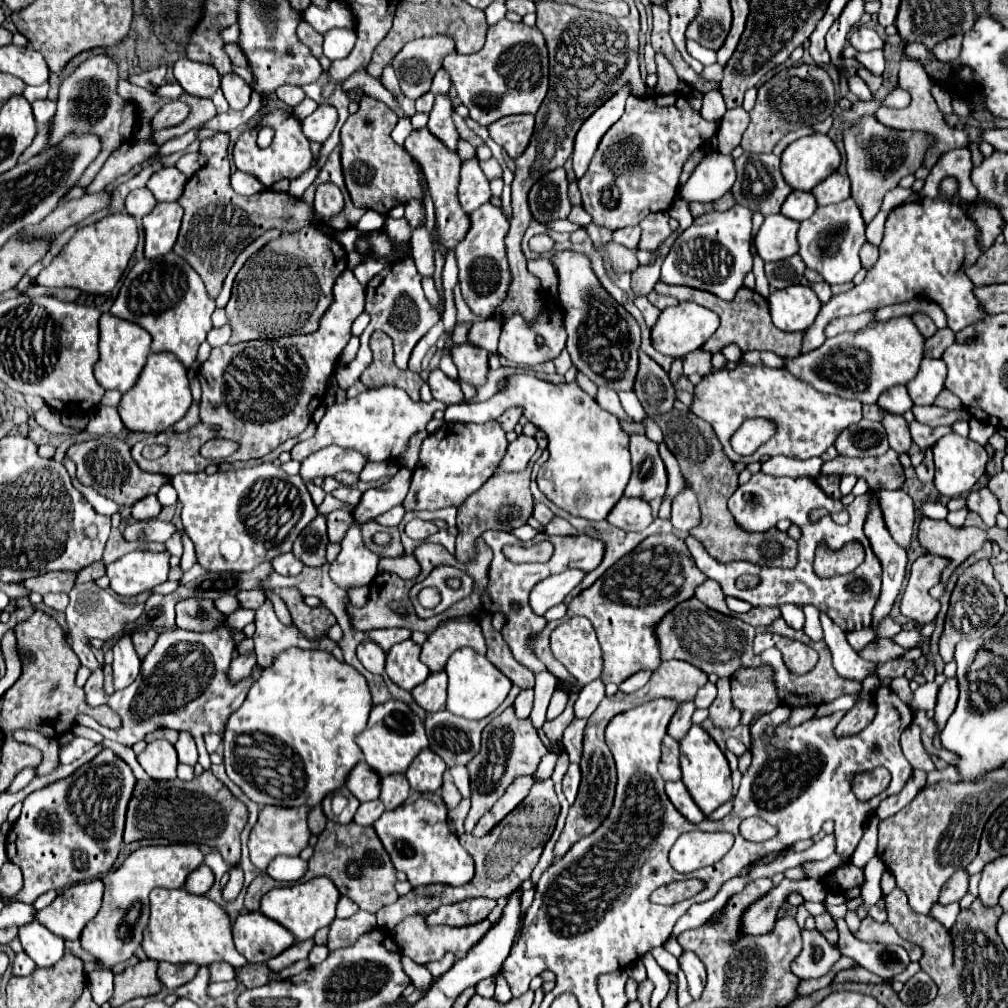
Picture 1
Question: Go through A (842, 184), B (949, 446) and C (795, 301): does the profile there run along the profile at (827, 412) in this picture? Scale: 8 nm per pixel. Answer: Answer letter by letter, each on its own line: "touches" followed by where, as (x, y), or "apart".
A: apart
B: apart
C: apart

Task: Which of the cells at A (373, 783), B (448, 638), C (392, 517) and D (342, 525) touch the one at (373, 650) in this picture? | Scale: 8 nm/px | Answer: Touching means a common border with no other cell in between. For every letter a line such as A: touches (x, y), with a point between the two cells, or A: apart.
A: apart
B: apart
C: apart
D: apart

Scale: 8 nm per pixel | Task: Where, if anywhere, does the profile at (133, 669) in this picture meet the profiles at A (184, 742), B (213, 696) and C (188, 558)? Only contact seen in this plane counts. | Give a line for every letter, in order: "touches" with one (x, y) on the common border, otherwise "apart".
A: apart
B: touches (134, 680)
C: apart

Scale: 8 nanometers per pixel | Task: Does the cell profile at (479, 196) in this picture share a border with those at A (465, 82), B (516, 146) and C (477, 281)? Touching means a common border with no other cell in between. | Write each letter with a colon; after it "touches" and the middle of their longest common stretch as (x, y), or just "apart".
A: apart
B: apart
C: touches (479, 207)

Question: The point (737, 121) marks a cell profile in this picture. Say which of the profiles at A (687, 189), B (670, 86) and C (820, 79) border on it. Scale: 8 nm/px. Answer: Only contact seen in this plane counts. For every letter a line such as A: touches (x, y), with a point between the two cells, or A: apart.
A: touches (721, 152)
B: apart
C: touches (746, 128)

